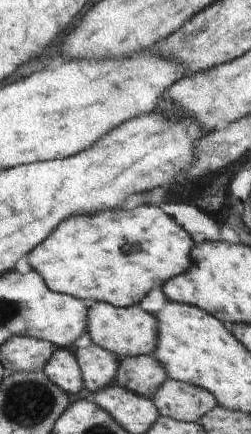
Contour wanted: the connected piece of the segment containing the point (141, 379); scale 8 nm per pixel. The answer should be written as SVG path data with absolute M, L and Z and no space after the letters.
M152 355L132 356L118 361L115 384L152 399L167 377Z

